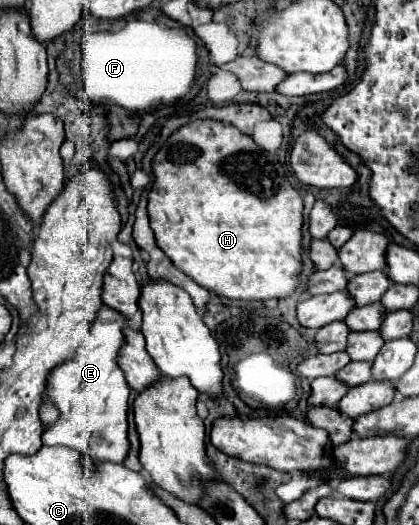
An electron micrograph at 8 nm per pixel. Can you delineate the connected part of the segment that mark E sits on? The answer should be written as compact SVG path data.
M103 305L91 323L89 335L77 347L75 355L49 373L47 393L43 399L51 399L59 407L61 419L41 435L43 445L73 447L85 455L87 467L91 467L95 461L121 463L129 451L127 399L131 389L121 367L117 367L119 351L127 343L127 327L131 327L131 323L125 315Z

